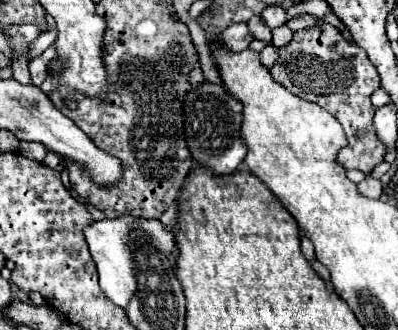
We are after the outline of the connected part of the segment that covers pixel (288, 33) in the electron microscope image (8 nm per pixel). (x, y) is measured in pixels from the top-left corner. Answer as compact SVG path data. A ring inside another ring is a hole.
M279 26L273 30L273 46L277 46L277 48L291 42L291 38L293 38L293 30L287 26Z

